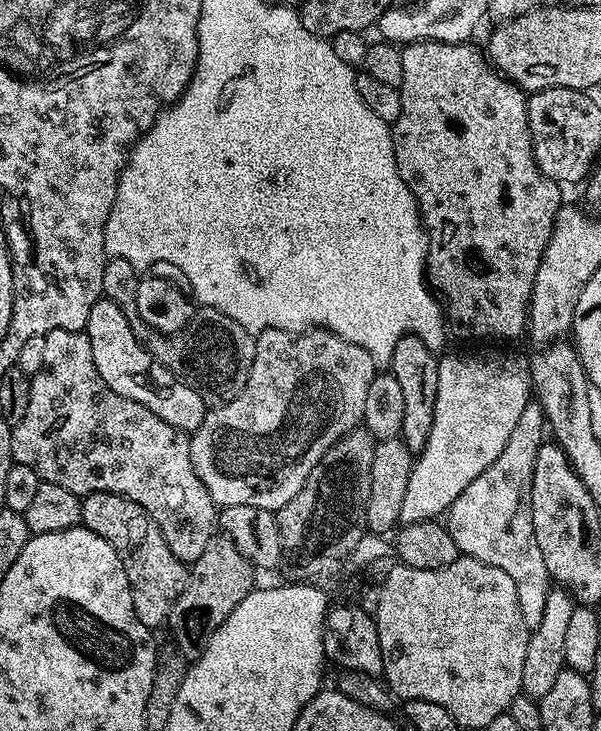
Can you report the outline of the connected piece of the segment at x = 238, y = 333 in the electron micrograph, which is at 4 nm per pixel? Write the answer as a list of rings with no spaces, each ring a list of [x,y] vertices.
[[[113,256],[105,259],[102,270],[103,299],[114,302],[122,314],[126,314],[126,322],[130,322],[130,330],[134,330],[134,338],[162,366],[166,366],[186,386],[190,386],[202,398],[209,409],[220,408],[229,404],[246,386],[246,378],[250,378],[250,366],[254,362],[256,336],[245,330],[234,318],[222,314],[213,308],[201,307],[193,315],[191,322],[182,330],[167,334],[154,330],[142,322],[136,305],[137,269],[126,262],[126,258]]]

